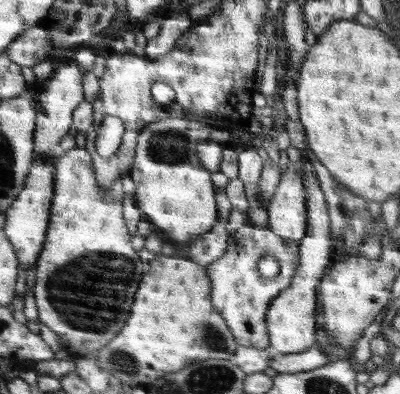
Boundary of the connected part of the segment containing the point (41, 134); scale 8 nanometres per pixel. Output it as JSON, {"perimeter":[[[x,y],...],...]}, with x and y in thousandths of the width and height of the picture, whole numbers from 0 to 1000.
{"perimeter":[[[173,150],[168,157],[160,157],[160,162],[153,162],[148,173],[140,173],[135,180],[135,190],[130,190],[115,216],[115,226],[108,234],[93,236],[93,259],[95,259],[95,322],[88,327],[88,391],[85,391],[85,409],[88,396],[95,396],[95,401],[130,401],[130,396],[138,393],[138,381],[145,376],[145,368],[150,365],[150,355],[155,355],[163,345],[173,343],[173,330],[180,320],[180,307],[185,307],[185,287],[188,277],[198,272],[200,264],[210,256],[210,236],[205,236],[205,195],[210,195],[210,178],[200,173],[200,165],[195,157],[185,157],[180,150]]]}

